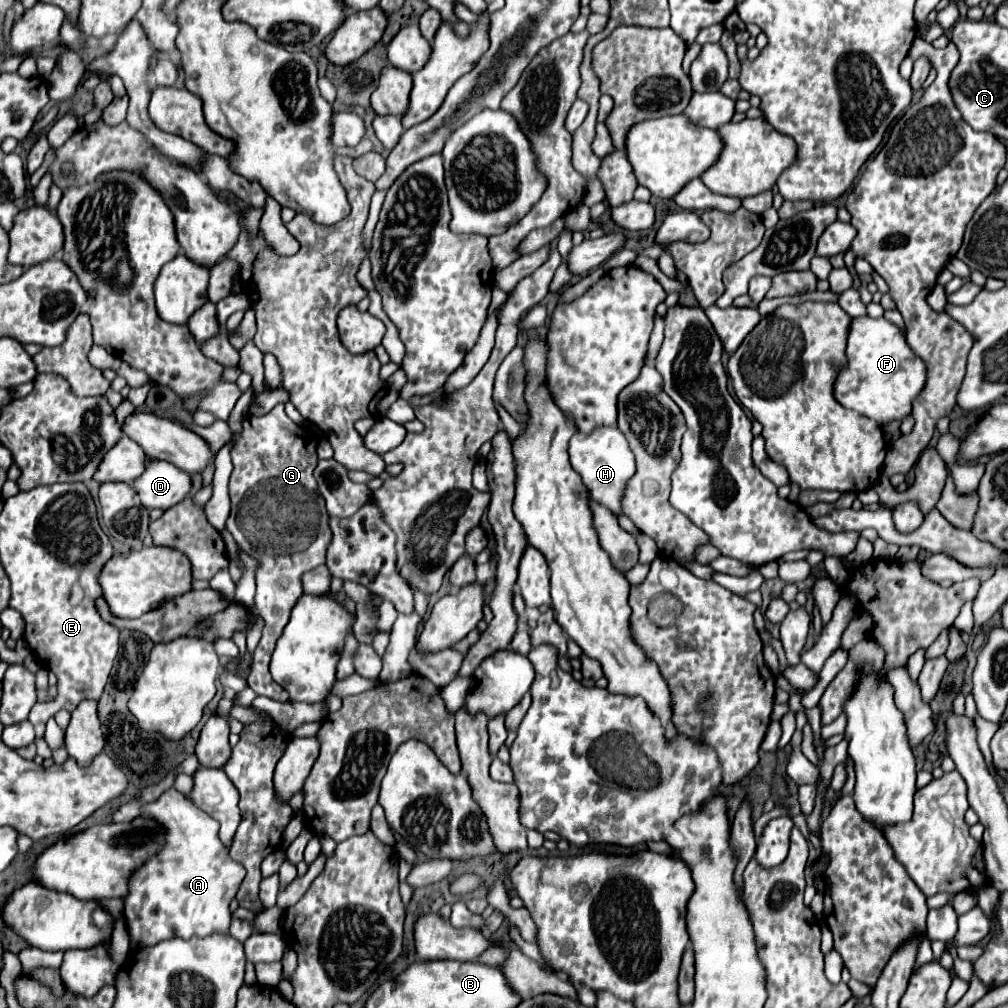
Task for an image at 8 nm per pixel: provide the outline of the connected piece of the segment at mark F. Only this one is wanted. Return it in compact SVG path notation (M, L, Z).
M884 317L852 319L846 357L848 367L838 373L834 383L834 395L846 409L858 411L880 425L910 417L912 403L926 385L928 369L924 361L908 347L906 335L900 327L892 325Z

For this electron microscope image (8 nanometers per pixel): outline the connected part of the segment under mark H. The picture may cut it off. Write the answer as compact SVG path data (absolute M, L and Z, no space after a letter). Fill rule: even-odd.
M602 427L594 433L576 433L570 439L568 445L570 465L572 469L582 477L582 483L586 485L590 499L608 507L614 515L622 513L622 497L624 489L628 485L628 479L636 473L634 455L628 449L628 443L618 427Z

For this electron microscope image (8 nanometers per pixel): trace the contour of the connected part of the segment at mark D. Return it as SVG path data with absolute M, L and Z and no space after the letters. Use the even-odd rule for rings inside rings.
M150 461L148 469L134 481L140 501L148 509L170 509L192 491L192 477L168 461Z

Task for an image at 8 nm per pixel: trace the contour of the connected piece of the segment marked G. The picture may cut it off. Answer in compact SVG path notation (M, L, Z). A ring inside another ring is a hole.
M278 403L266 415L246 417L232 447L232 511L226 529L248 555L260 561L256 571L254 609L264 619L262 639L254 653L248 687L282 703L290 701L288 691L272 679L268 663L282 629L290 619L290 611L302 595L302 573L312 571L326 561L326 545L330 543L328 513L312 475L318 463L316 443L318 441L312 433L288 419L284 403Z

